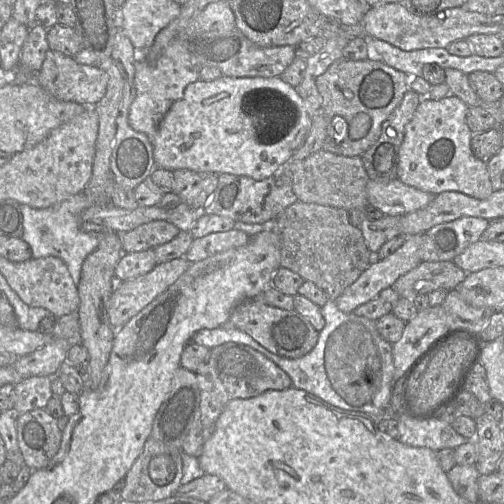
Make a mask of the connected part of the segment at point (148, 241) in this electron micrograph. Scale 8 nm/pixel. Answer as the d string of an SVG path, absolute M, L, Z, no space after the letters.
M154 220L121 234L123 253L154 249L173 240L181 231L174 224Z

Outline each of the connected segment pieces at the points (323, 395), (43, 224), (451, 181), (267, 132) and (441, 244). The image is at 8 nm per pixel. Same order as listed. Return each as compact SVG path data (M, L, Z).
M328 299L327 303L321 308L321 314L325 320L325 326L319 332L316 346L306 355L296 359L271 353L248 334L237 328L203 329L194 334L193 342L210 349L227 342L247 345L282 369L290 377L292 387L304 390L340 409L366 412L376 420L378 425L379 417L387 410L391 398L394 375L392 344L381 337L376 328L376 321L356 316L354 313L344 313L337 308L335 301Z
M85 192L78 193L48 208L37 209L20 204L23 217L22 239L29 244L33 258L55 256L62 259L73 282L78 286L82 264L86 257L94 252L103 239L104 232L84 232L80 229L80 214L83 210L97 204Z
M455 96L437 101L421 100L406 126L399 149L398 180L435 196L456 191L486 199L493 193L487 163L475 157L471 150L473 133L466 121L468 108Z
M221 76L212 81L198 79L186 86L183 97L174 102L163 117L153 139L154 160L157 168L169 171L189 169L263 180L280 171L290 161L308 135L312 122L313 117L296 87L280 77Z
M462 217L434 226L422 234L422 261L453 261L469 245L480 240L489 223L480 217Z

